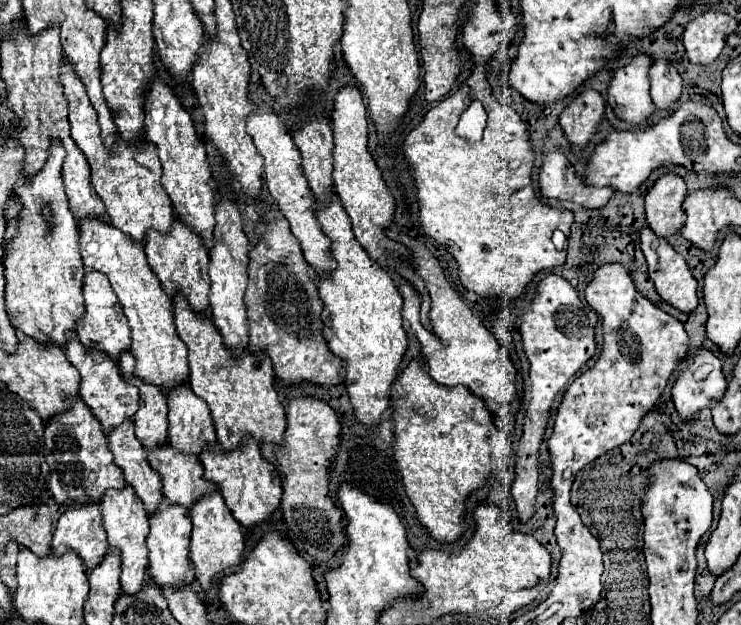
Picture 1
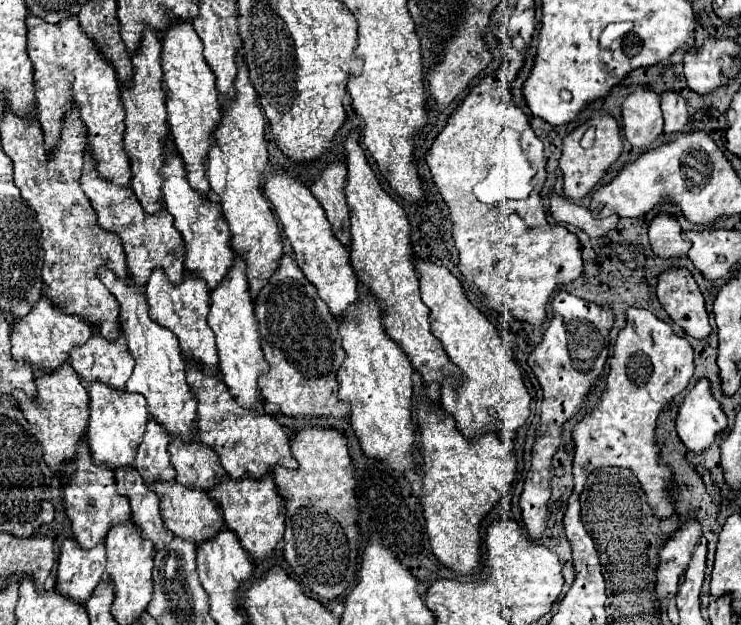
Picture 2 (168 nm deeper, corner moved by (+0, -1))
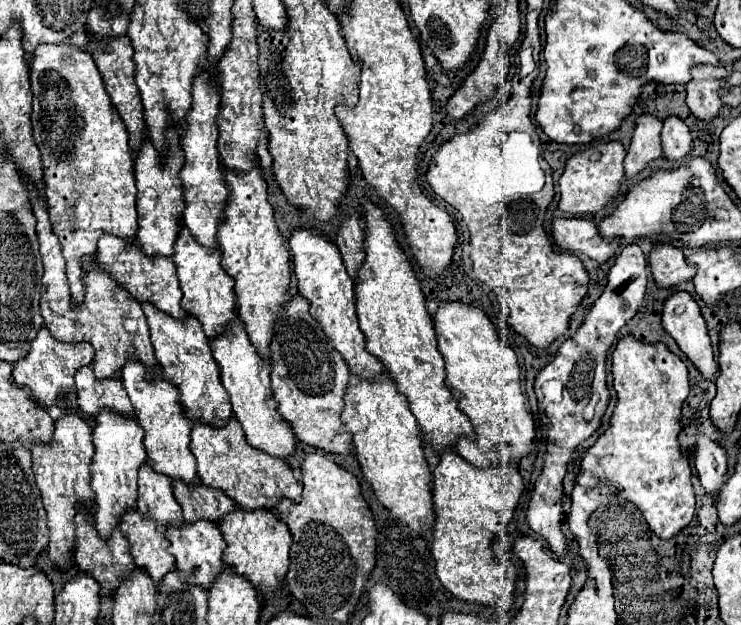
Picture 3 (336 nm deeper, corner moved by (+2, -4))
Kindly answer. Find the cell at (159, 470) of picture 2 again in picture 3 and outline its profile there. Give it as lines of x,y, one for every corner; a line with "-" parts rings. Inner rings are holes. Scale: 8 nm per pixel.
148,464
138,470
138,512
164,526
180,526
182,510
172,494
172,482

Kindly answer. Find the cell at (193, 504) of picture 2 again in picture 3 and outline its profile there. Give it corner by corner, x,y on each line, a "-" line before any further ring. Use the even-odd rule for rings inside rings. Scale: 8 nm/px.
184,522
180,528
168,528
166,536
170,540
168,552
176,558
176,568
180,572
180,578
192,586
200,586
200,588
208,590
224,568
222,550
226,548
226,542
224,542
218,526
212,522
194,522
194,524

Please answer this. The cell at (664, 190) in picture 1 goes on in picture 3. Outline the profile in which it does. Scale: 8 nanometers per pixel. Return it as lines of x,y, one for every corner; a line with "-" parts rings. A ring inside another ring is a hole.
672,244
654,246
648,262
658,288
676,288
682,282
690,282
696,274
694,266
686,264
682,250

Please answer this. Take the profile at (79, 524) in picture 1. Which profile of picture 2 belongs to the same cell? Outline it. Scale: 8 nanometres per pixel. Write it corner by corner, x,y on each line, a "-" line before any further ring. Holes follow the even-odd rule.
66,537
58,557
58,585
56,589
78,603
86,603
100,583
106,567
104,543
94,549
82,549
74,537

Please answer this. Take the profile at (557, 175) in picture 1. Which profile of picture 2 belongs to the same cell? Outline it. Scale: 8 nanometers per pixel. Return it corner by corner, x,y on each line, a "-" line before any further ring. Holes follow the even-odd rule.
550,193
550,213
556,221
560,223
570,223
582,231
586,231
590,237
602,237
606,235
610,229
616,227
618,217
606,217
600,219
598,217
598,209
590,209
590,207
562,207
562,197
566,195
558,195
558,193

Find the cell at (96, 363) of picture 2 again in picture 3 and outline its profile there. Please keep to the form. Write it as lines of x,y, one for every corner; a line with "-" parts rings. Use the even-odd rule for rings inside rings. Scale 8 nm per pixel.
90,366
76,372
76,390
78,390
78,408
82,414
96,418
104,408
120,412
120,416
130,416
132,404
120,380
98,380

